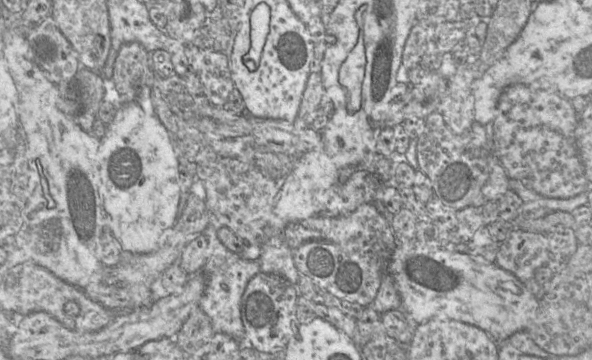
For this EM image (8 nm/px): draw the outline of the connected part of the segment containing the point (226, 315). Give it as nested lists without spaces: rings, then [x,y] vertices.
[[[210,224],[203,232],[208,239],[207,258],[201,271],[206,277],[206,287],[199,306],[209,316],[215,333],[227,334],[242,344],[247,344],[241,317],[241,301],[249,281],[261,272],[260,263],[258,260],[246,260],[227,249],[218,237],[218,229]]]

